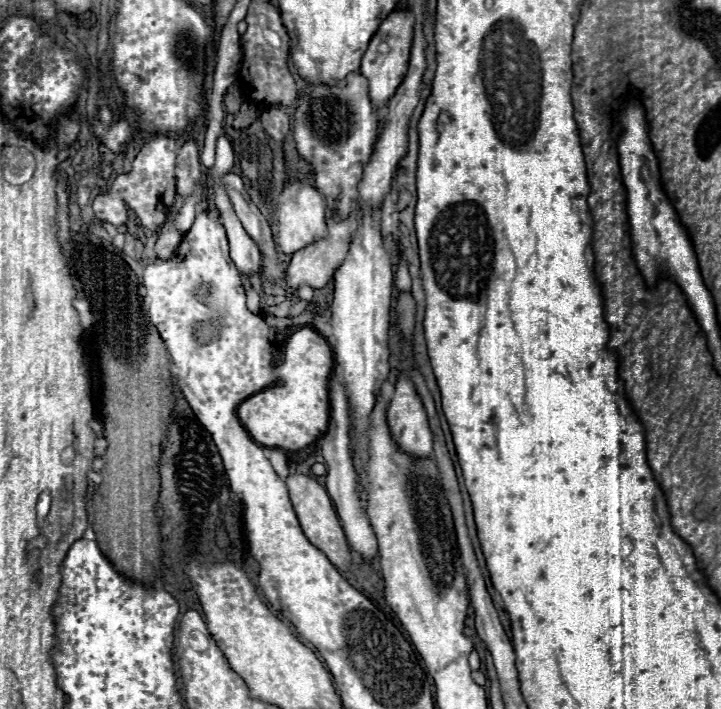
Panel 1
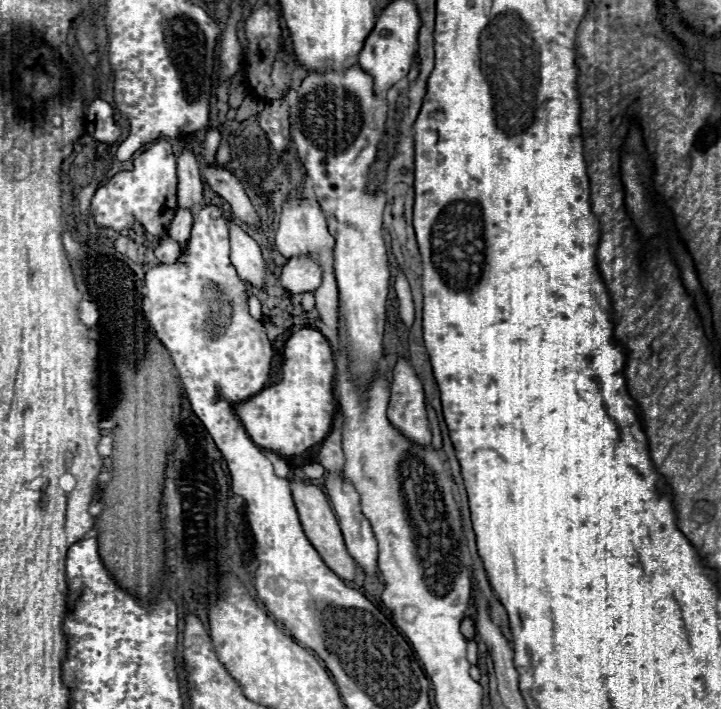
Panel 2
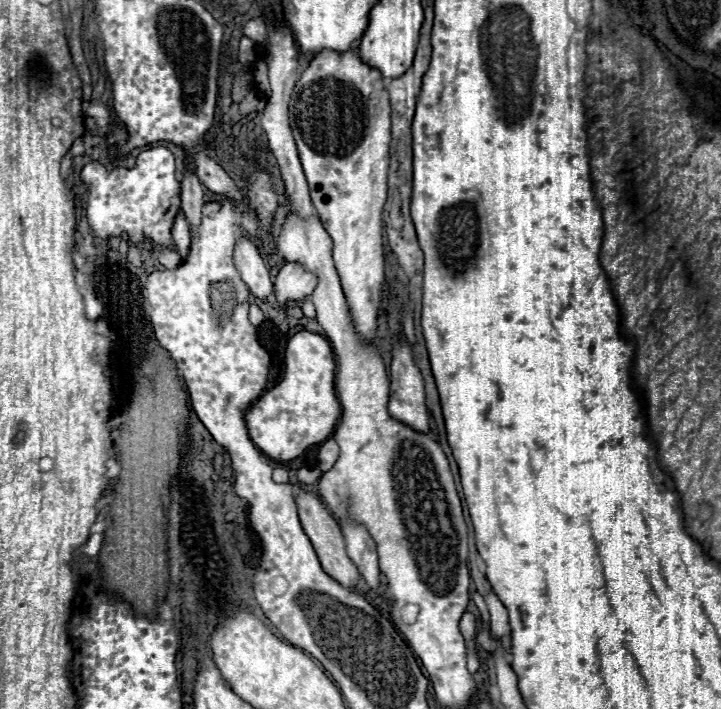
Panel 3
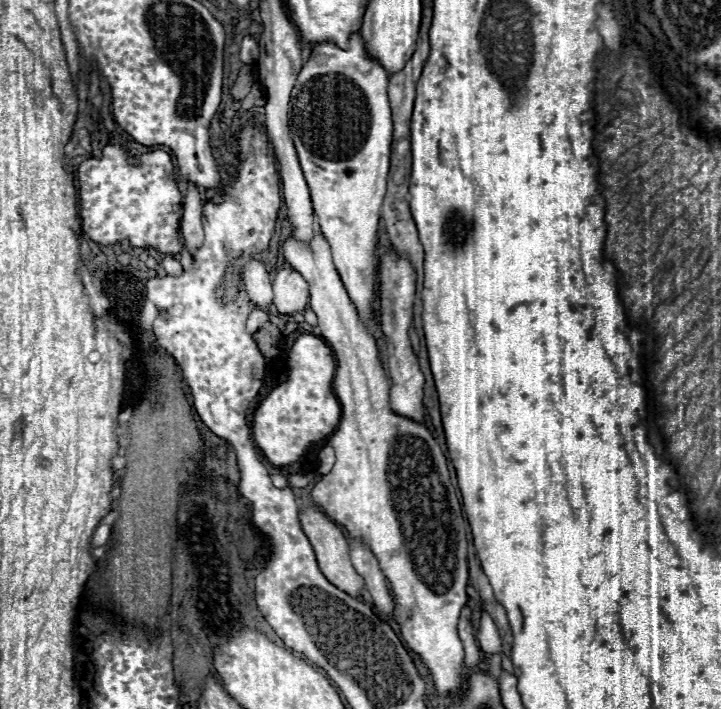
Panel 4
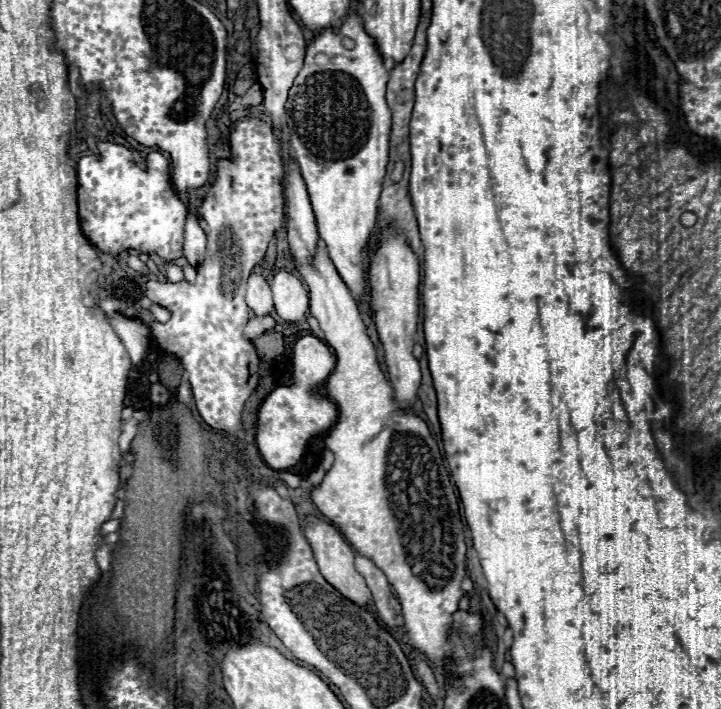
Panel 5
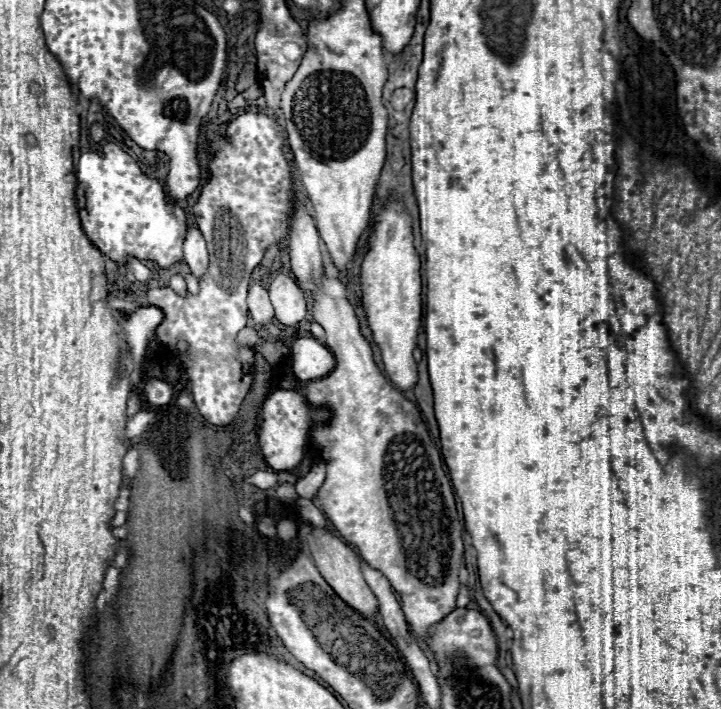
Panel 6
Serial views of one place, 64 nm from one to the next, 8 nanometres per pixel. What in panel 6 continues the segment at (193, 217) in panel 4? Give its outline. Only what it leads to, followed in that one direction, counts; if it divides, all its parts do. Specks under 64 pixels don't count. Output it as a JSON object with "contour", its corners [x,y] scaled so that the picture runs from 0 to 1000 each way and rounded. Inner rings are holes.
{"contour":[[[272,319],[261,322],[258,339],[255,339],[255,367],[264,375],[264,384],[272,392],[280,392],[288,381],[288,353],[286,353],[286,341],[283,333],[277,330],[277,324]]]}

